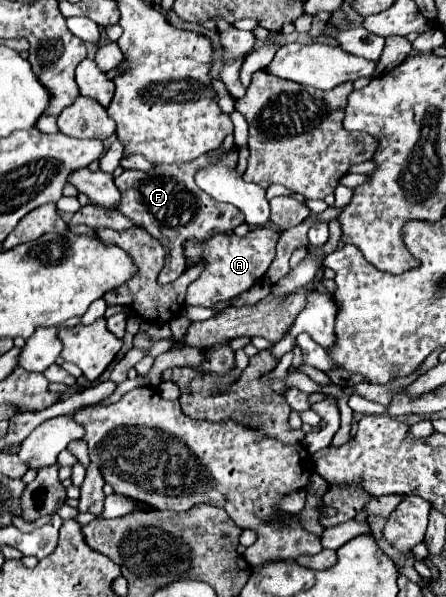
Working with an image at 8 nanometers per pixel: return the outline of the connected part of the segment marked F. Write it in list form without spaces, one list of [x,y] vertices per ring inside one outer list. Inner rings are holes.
[[[232,149],[220,157],[208,157],[202,155],[190,163],[182,165],[160,165],[154,171],[154,177],[144,171],[124,171],[120,177],[116,177],[116,187],[122,191],[122,201],[118,205],[120,213],[124,213],[130,221],[136,223],[136,227],[146,229],[150,235],[158,237],[158,241],[168,249],[164,269],[160,271],[158,283],[168,285],[180,277],[180,273],[186,269],[186,257],[184,257],[184,243],[190,239],[206,239],[216,233],[226,233],[244,223],[244,215],[228,203],[212,201],[208,193],[204,193],[196,181],[194,175],[204,169],[204,165],[224,165],[234,167],[238,163],[238,151]]]

